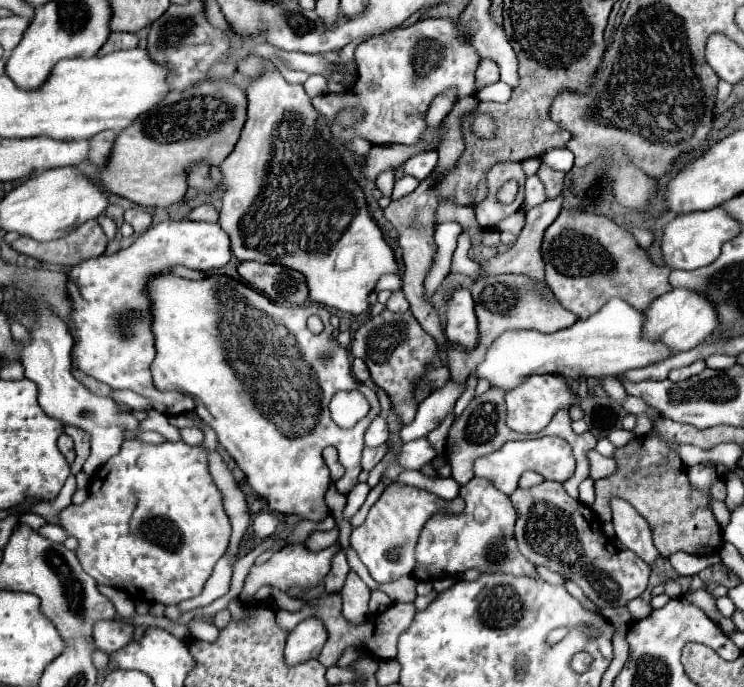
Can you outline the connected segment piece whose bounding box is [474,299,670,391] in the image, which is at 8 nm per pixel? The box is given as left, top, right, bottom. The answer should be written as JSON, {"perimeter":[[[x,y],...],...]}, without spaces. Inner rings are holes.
{"perimeter":[[[612,299],[608,301],[596,315],[588,317],[588,319],[580,319],[576,321],[572,327],[562,329],[558,333],[538,333],[538,331],[506,331],[502,333],[486,351],[484,359],[480,361],[480,365],[474,369],[478,379],[486,379],[492,387],[510,391],[516,389],[522,381],[526,381],[528,377],[536,375],[536,373],[556,373],[562,375],[566,379],[580,379],[580,377],[604,377],[604,375],[620,375],[628,369],[638,369],[638,367],[646,367],[652,363],[658,363],[666,357],[670,357],[670,351],[658,343],[658,341],[644,341],[642,339],[642,319],[644,315],[636,309],[632,309],[626,301],[622,299]]]}

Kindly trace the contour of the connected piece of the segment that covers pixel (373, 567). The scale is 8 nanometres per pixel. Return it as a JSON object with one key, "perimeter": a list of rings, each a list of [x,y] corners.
{"perimeter":[[[390,483],[382,497],[376,501],[376,505],[370,509],[366,521],[352,531],[350,545],[358,553],[360,561],[368,567],[372,579],[376,583],[390,583],[394,579],[400,579],[404,575],[410,575],[416,567],[416,541],[420,537],[422,527],[430,517],[438,513],[450,513],[458,515],[465,508],[464,501],[457,497],[452,502],[438,498],[434,493],[418,487],[406,487],[400,483]]]}

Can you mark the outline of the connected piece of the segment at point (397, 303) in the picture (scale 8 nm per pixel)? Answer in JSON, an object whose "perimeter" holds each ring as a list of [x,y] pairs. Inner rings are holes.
{"perimeter":[[[400,289],[392,293],[392,297],[386,303],[386,309],[392,313],[406,313],[408,311],[408,301],[404,299],[404,293]]]}

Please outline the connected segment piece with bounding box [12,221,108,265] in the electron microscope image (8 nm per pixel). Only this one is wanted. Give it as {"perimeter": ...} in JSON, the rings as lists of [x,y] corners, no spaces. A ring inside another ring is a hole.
{"perimeter":[[[86,221],[72,233],[62,239],[38,243],[30,237],[18,237],[12,243],[12,249],[38,259],[40,263],[54,263],[54,265],[76,265],[84,259],[98,257],[106,251],[108,237],[104,235],[98,221]]]}

